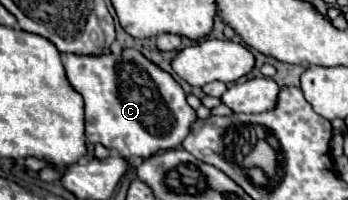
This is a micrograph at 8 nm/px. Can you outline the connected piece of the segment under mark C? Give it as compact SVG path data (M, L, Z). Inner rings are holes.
M128 47L120 55L62 55L70 87L82 95L86 111L86 141L102 143L126 159L150 157L154 153L178 147L196 119L186 103L186 93L178 81L146 59L140 51Z

